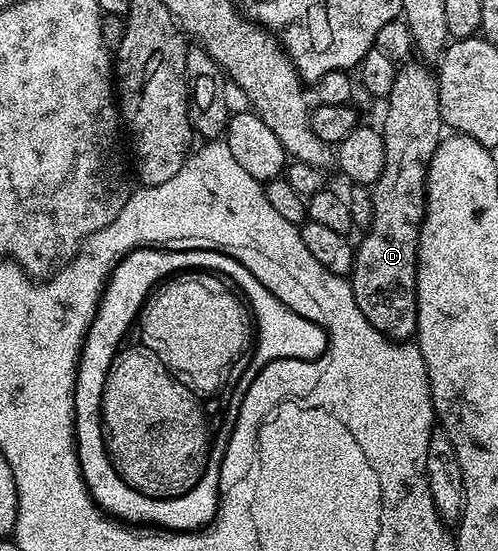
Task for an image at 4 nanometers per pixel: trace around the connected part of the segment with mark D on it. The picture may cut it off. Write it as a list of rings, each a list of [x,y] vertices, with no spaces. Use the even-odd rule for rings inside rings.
[[[406,63],[398,70],[396,83],[386,105],[386,118],[380,124],[384,143],[384,167],[382,174],[372,186],[372,219],[365,230],[366,238],[357,242],[354,251],[354,270],[348,280],[360,311],[381,333],[391,339],[410,339],[418,331],[418,296],[416,275],[418,274],[418,236],[426,214],[426,169],[439,142],[444,136],[442,110],[438,108],[438,79],[422,65]]]

